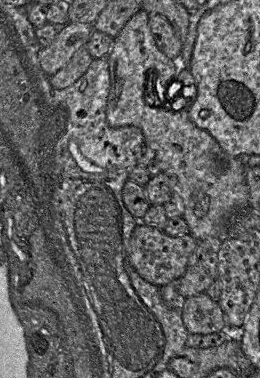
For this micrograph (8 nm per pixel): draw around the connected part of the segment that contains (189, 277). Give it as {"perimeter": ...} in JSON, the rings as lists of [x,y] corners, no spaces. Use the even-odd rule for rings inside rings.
{"perimeter":[[[206,238],[198,241],[186,271],[177,281],[180,299],[204,293],[216,280],[218,252],[223,239]]]}

